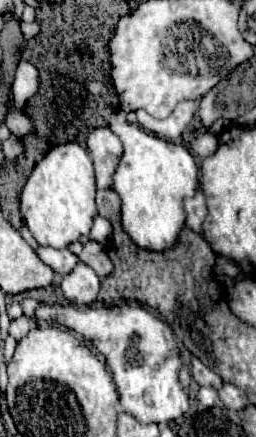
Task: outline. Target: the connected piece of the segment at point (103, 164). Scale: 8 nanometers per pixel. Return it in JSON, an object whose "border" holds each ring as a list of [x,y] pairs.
{"border":[[[94,128],[86,138],[88,150],[94,160],[98,186],[112,186],[112,170],[116,168],[120,154],[122,154],[122,142],[116,134],[112,134],[110,128]]]}

